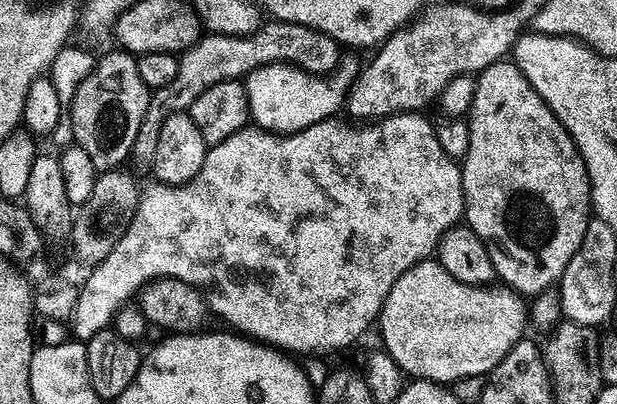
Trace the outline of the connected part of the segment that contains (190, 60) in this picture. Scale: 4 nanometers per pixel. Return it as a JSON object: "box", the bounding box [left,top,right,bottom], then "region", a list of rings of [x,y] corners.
{"box":[129,22,341,172],"region":[[[267,22],[250,37],[204,34],[190,49],[179,55],[177,77],[173,77],[169,85],[161,85],[161,89],[151,91],[151,100],[145,109],[141,129],[137,129],[137,141],[133,141],[133,149],[129,156],[130,162],[135,162],[137,170],[150,172],[154,168],[157,137],[161,133],[161,125],[165,125],[165,117],[182,111],[188,112],[198,95],[210,86],[217,85],[218,82],[242,80],[258,67],[270,63],[290,63],[293,67],[310,72],[311,75],[324,75],[334,71],[338,66],[341,47],[333,37],[309,29],[305,25]]]}

